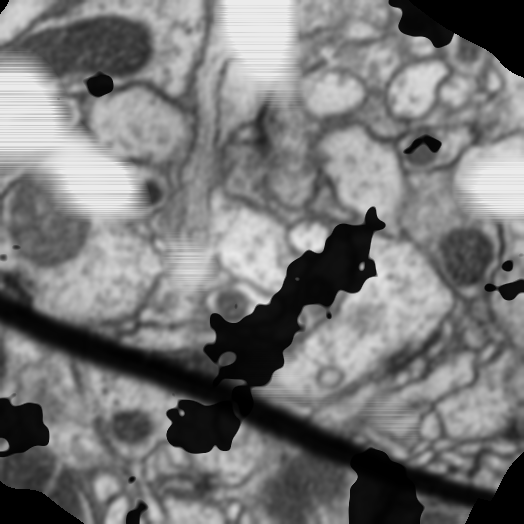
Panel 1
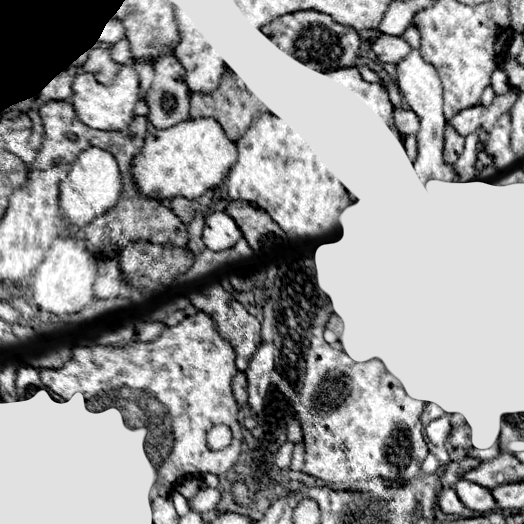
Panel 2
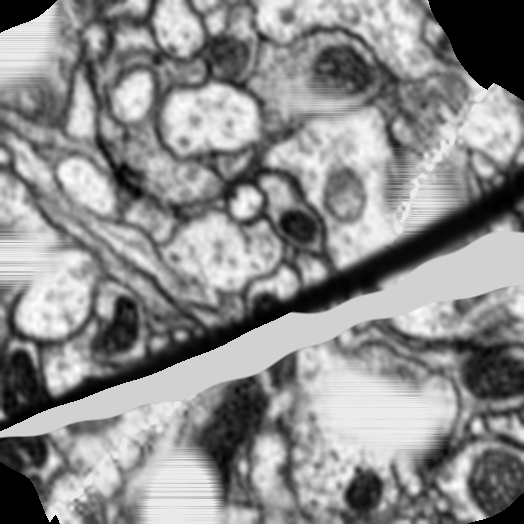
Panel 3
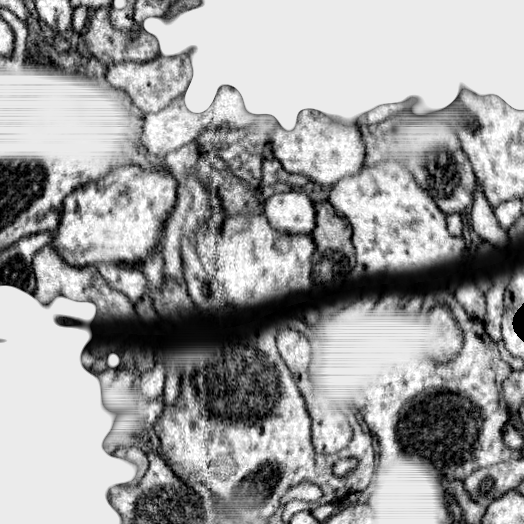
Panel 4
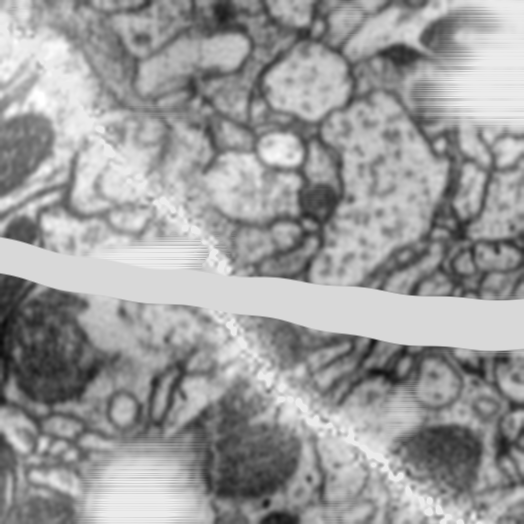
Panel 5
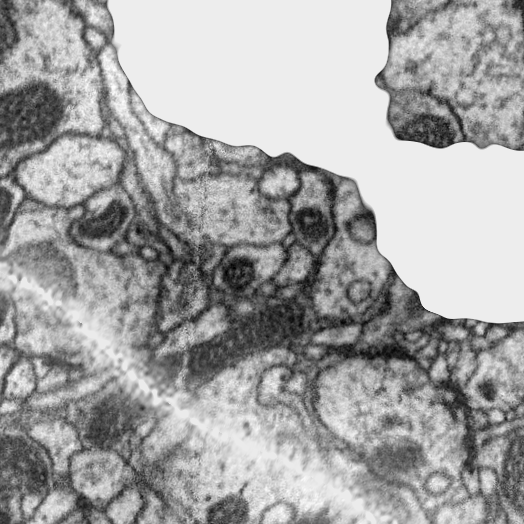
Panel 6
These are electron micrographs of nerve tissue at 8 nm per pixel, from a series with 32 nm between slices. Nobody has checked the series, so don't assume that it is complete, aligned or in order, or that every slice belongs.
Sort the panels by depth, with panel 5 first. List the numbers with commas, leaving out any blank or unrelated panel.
5, 4, 2, 1, 6, 3

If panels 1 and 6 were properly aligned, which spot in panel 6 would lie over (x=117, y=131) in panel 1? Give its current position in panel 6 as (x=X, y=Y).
(x=62, y=183)

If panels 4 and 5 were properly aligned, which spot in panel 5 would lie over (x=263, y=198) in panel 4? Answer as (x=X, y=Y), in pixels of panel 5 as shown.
(x=252, y=138)

